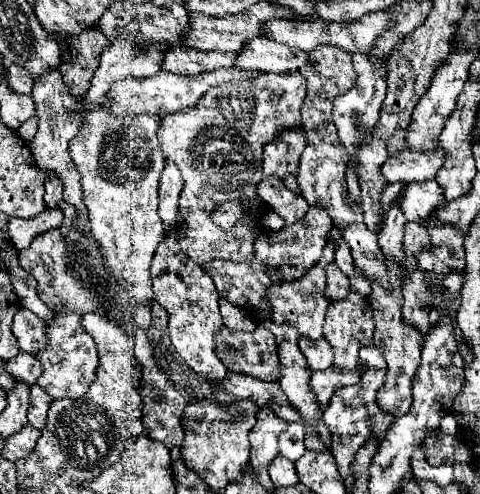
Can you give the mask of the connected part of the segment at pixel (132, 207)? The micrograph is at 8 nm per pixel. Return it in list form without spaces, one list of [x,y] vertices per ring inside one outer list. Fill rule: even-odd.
[[[224,68],[224,70],[212,70],[208,74],[196,74],[196,76],[178,76],[168,74],[166,70],[156,72],[152,78],[124,78],[108,90],[108,98],[112,98],[110,110],[92,110],[86,112],[84,124],[76,138],[70,142],[70,154],[76,170],[80,172],[82,180],[82,200],[90,212],[90,224],[92,224],[92,236],[102,244],[104,260],[108,268],[114,272],[114,276],[120,278],[120,284],[128,288],[128,304],[138,312],[130,314],[132,322],[140,328],[150,326],[150,310],[148,302],[154,300],[152,294],[152,278],[150,278],[150,262],[154,256],[156,246],[162,242],[162,220],[158,216],[158,178],[164,170],[166,162],[160,150],[160,144],[156,140],[156,130],[160,128],[160,122],[164,116],[172,112],[180,112],[182,108],[194,106],[208,90],[228,84],[228,82],[242,82],[258,78],[262,72],[244,72],[240,68]]]

